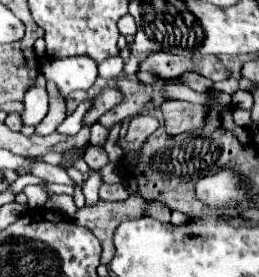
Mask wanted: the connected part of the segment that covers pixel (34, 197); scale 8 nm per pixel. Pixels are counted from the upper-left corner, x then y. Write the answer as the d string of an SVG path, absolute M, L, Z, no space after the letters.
M29 185L24 189L24 193L28 198L30 208L42 208L48 199L45 189L40 186Z

